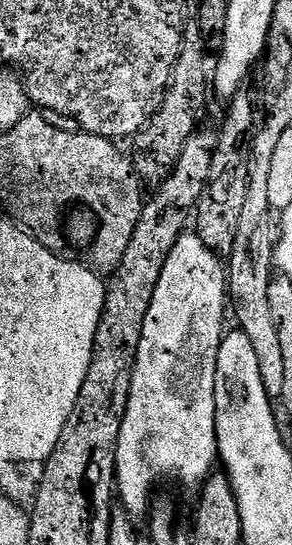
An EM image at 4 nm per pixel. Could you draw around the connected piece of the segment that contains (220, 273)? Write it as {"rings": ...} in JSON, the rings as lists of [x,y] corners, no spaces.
{"rings":[[[197,232],[180,235],[164,264],[164,272],[160,272],[148,316],[144,316],[144,332],[136,352],[128,408],[120,424],[114,477],[120,502],[122,498],[121,509],[127,515],[145,515],[152,506],[150,489],[165,478],[178,478],[182,486],[201,487],[219,461],[216,356],[220,356],[220,344],[224,337],[222,325],[226,322],[226,314],[228,318],[228,270],[223,259],[210,251]]]}

